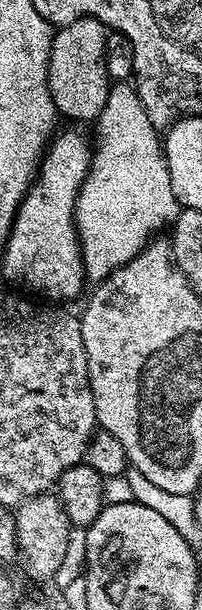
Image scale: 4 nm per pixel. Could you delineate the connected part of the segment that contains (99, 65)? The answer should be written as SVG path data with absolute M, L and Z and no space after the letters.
M79 17L54 32L48 57L48 87L60 116L93 123L102 113L111 88L105 59L108 34L105 25L94 17Z

